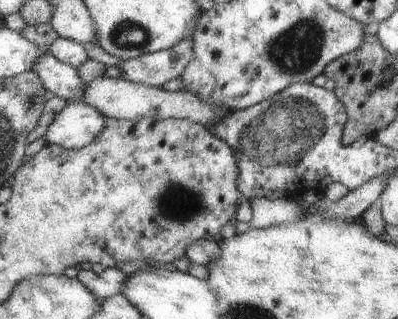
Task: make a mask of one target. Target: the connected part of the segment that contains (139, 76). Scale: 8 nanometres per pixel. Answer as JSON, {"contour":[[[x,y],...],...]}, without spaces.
{"contour":[[[193,35],[189,37],[181,37],[181,41],[169,49],[163,49],[159,52],[145,53],[143,56],[133,59],[125,59],[119,61],[117,67],[122,71],[121,77],[127,81],[134,81],[151,87],[162,86],[167,81],[179,78],[183,73],[183,69],[187,67],[187,63],[193,59]]]}

